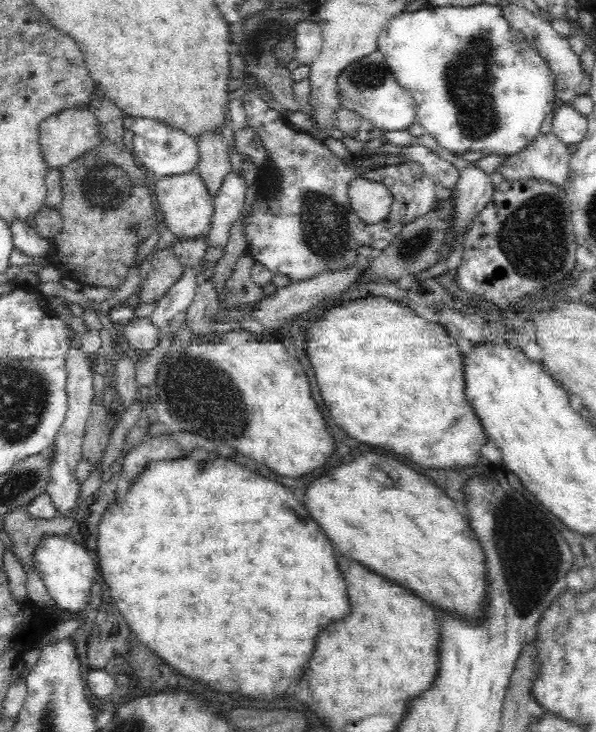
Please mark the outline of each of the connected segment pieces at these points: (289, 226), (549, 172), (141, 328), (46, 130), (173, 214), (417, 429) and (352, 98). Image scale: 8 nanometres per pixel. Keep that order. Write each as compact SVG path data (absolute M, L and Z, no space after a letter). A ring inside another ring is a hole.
M247 91L242 97L247 124L261 137L270 158L274 184L258 182L268 200L258 200L250 216L244 220L247 250L257 264L266 267L274 275L290 277L290 282L312 278L325 272L343 271L361 264L358 249L371 246L380 252L403 230L405 225L427 215L435 209L434 183L416 161L360 168L354 160L338 158L324 142L308 133L297 133L286 124L278 113L258 95ZM356 178L365 178L387 186L393 194L389 215L379 223L365 223L351 207L348 185Z
M554 132L540 133L534 142L531 142L524 150L514 155L506 155L506 158L495 168L493 173L499 173L504 181L517 179L541 179L560 188L565 188L565 182L569 177L569 162L572 154L568 151L568 144L562 142Z
M151 316L133 319L120 328L123 338L126 340L127 350L132 354L160 346L162 330L151 321Z
M69 108L53 114L42 121L39 128L40 153L47 168L58 169L76 160L85 151L98 146L99 122L87 108Z
M188 171L186 174L162 177L156 182L156 196L163 214L162 221L178 242L190 242L199 237L208 236L211 230L214 203L199 175Z
M384 296L350 301L342 308L338 306L326 312L322 322L306 330L306 352L316 372L316 382L320 386L318 394L322 394L334 422L354 440L394 450L398 456L422 468L458 470L476 466L488 436L466 400L462 343L446 333L438 322L432 324L418 318L407 302L398 306L396 301Z
M376 50L345 67L337 78L337 92L343 108L354 110L380 130L407 130L415 120L415 102L410 93L396 80L384 55Z

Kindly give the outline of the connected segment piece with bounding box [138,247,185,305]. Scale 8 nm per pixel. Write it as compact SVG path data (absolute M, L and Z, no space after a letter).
M165 247L156 251L153 256L149 257L146 269L150 269L147 275L143 276L142 282L138 288L140 299L138 305L142 303L154 303L166 296L168 289L182 276L185 266L180 263L180 259L174 255L171 247Z

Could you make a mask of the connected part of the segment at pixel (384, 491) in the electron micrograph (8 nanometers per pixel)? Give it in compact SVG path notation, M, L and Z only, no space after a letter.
M360 454L350 464L342 464L338 468L330 470L328 474L320 476L318 480L314 480L308 486L305 510L308 511L309 515L326 533L334 548L338 548L336 550L338 554L344 554L348 559L357 561L360 565L367 567L368 570L375 572L377 575L392 580L392 583L398 584L400 582L400 586L408 586L408 590L412 590L416 597L431 603L434 609L440 607L442 610L456 611L464 619L472 619L473 615L478 616L485 610L485 596L488 594L485 580L485 554L479 542L476 542L476 535L473 533L472 527L468 526L468 519L464 518L463 513L460 512L457 503L450 494L446 494L440 488L436 488L428 478L424 478L418 472L406 468L404 464L400 464L400 462L392 460L392 458L380 456L380 454Z

